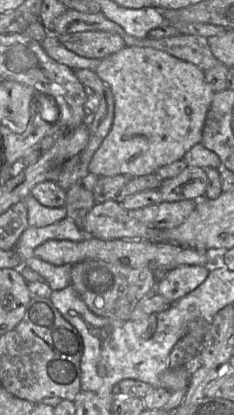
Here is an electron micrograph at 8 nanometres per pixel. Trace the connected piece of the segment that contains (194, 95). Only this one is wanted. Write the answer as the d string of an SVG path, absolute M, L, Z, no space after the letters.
M125 47L100 61L95 72L110 88L114 96L115 108L112 127L99 149L89 164L89 174L96 175L100 178L115 177L118 175L130 176L132 178L156 174L163 166L182 160L185 154L195 145L201 143L203 126L207 113L212 103L215 92L208 86L205 81L205 73L192 63L180 60L171 56L165 51L149 47Z

